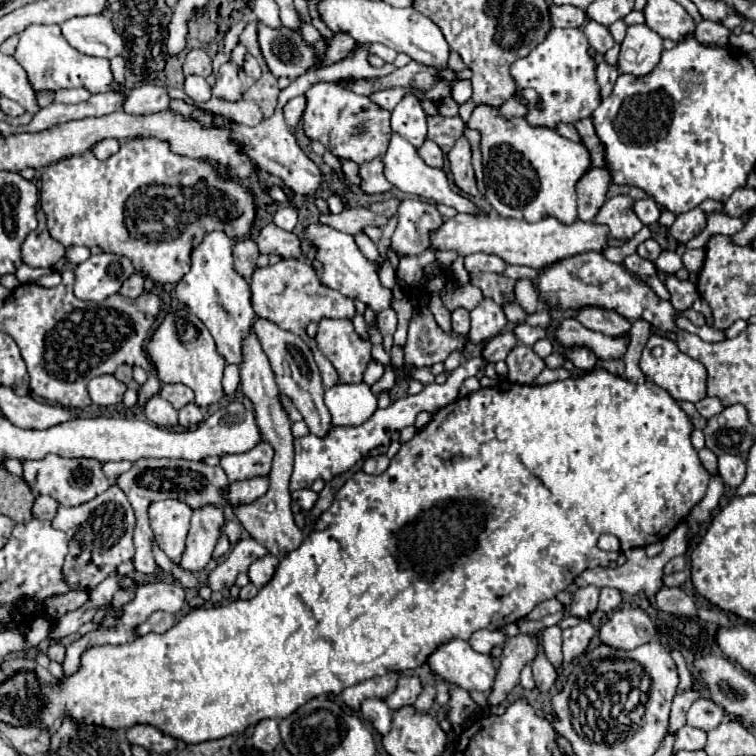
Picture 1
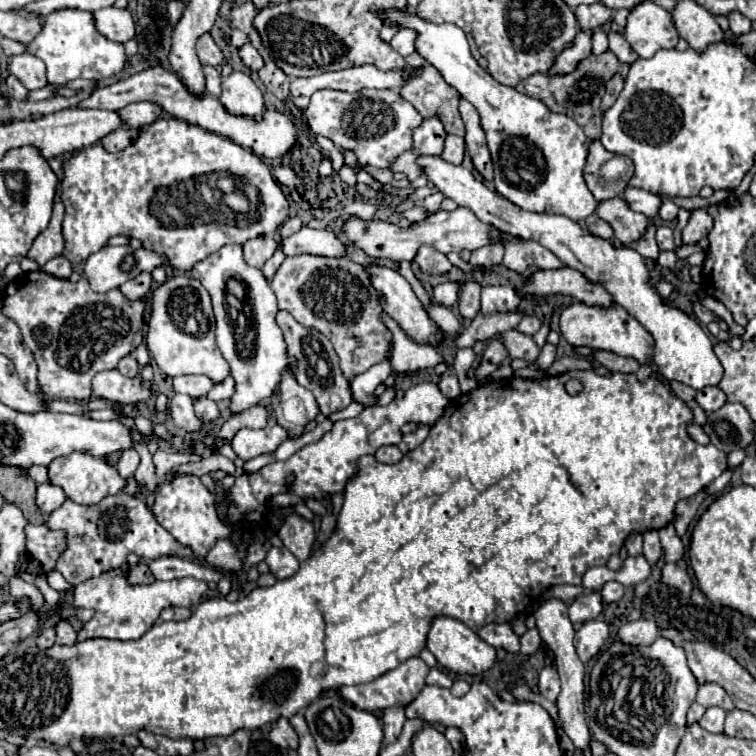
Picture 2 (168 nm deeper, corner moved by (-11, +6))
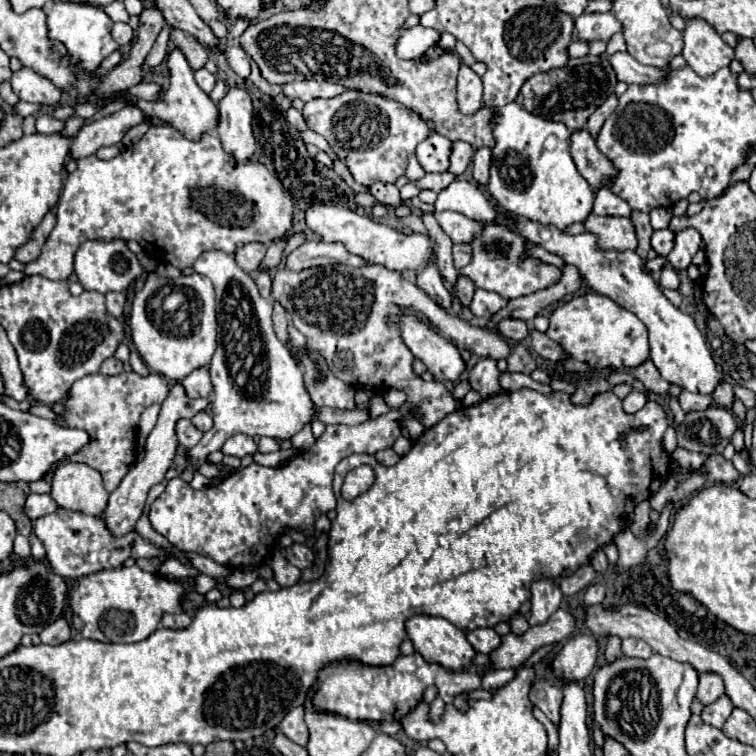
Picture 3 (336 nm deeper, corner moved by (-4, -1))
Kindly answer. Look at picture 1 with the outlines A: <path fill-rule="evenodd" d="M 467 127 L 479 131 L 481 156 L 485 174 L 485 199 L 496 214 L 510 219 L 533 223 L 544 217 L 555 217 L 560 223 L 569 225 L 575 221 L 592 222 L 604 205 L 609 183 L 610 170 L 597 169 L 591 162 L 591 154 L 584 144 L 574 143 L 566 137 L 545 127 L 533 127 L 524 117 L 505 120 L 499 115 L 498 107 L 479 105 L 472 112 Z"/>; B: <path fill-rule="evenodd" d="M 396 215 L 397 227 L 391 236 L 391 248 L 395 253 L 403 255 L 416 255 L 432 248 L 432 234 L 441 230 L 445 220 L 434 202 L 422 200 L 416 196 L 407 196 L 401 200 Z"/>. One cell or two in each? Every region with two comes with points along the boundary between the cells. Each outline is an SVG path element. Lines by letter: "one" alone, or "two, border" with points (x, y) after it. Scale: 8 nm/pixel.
A: two, border (592, 166), (577, 181), (575, 186), (578, 219)
B: one

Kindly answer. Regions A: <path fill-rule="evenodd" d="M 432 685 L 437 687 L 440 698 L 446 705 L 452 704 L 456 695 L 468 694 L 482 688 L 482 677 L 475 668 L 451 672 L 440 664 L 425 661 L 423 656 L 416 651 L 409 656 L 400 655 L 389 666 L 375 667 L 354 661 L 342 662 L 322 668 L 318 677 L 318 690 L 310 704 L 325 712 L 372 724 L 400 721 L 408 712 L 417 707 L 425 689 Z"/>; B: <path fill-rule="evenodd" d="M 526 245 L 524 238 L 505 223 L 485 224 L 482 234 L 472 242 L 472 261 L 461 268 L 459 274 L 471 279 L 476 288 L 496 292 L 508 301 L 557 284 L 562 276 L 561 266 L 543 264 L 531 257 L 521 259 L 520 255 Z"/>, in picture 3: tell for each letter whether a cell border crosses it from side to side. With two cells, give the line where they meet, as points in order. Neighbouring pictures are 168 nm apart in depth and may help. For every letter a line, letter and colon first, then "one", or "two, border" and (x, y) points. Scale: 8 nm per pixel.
A: one
B: one

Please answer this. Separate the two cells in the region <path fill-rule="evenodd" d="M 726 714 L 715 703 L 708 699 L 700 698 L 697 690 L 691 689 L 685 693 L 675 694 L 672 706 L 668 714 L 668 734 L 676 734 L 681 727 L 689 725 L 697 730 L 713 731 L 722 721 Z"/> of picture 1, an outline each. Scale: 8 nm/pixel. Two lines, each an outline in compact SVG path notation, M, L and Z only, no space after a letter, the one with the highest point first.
M691 689L685 693L675 694L668 714L668 734L676 734L681 727L686 725L686 713L696 699L700 698L697 690Z
M703 698L696 699L686 713L686 725L708 734L709 731L716 729L724 719L726 719L724 711L719 709L715 703Z

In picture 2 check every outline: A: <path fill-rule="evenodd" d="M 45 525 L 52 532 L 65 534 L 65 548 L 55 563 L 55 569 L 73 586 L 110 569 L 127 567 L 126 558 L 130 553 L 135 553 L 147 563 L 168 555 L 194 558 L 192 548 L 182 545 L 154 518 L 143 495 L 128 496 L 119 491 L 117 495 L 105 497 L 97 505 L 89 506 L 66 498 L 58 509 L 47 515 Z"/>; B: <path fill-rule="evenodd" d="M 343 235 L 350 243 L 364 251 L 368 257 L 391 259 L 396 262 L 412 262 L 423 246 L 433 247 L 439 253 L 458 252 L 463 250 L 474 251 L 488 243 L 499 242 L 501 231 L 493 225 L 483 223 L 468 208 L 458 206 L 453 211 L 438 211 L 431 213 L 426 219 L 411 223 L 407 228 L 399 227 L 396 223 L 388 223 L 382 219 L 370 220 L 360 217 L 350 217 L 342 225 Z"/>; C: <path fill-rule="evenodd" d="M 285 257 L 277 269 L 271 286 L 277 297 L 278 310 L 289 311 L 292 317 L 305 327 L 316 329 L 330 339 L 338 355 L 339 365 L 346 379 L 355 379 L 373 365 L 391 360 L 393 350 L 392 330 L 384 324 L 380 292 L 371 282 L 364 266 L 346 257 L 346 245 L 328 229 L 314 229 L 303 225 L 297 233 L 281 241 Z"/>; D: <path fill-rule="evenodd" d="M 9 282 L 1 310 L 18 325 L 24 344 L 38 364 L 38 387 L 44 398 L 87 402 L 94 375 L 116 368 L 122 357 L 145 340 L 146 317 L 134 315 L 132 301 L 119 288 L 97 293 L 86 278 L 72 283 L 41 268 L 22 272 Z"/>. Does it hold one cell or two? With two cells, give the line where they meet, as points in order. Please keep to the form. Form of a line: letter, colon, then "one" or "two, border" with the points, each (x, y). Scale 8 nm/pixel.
A: one
B: one
C: two, border (287, 256), (302, 253), (331, 257), (345, 256)
D: one

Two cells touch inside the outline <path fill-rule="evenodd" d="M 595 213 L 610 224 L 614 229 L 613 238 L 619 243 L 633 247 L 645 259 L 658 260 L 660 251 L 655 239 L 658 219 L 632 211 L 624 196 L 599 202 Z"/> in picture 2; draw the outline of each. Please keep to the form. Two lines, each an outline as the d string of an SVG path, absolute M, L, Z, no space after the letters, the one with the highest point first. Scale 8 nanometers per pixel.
M624 196L599 202L595 213L600 219L610 224L610 227L614 229L613 238L623 245L636 244L648 228L649 218L643 213L632 211L628 203L624 201Z
M649 218L648 228L643 237L640 237L636 244L631 245L634 250L638 251L645 259L658 260L660 254L655 234L658 230L659 221L655 218Z

